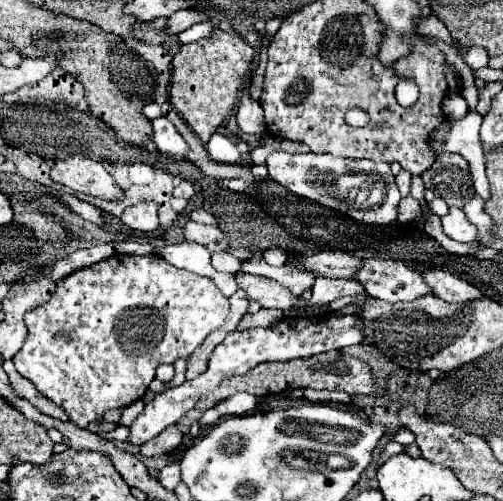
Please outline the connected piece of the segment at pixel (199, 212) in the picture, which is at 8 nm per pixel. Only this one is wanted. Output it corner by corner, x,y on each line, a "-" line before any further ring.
195,207
191,213
189,213
189,217
193,219
193,221
197,221
197,223
207,223
207,225
215,225
215,219
213,219
213,215
209,215
203,207

